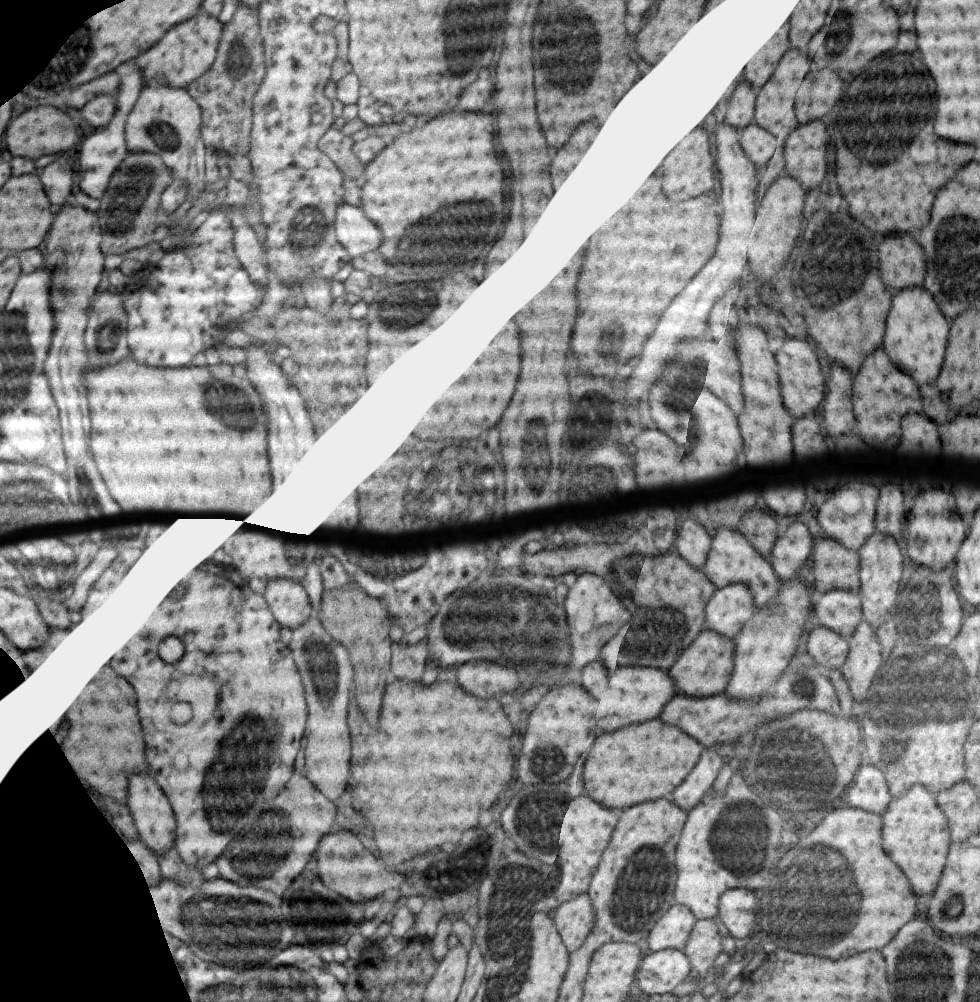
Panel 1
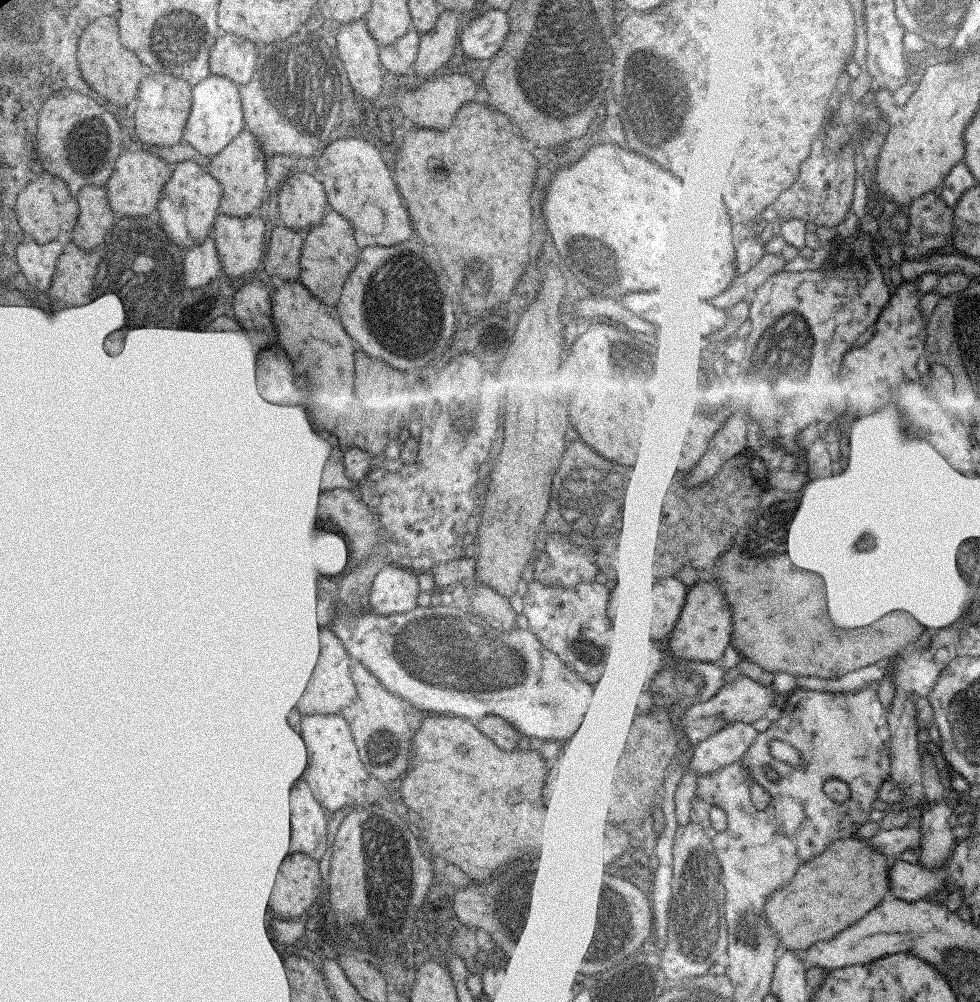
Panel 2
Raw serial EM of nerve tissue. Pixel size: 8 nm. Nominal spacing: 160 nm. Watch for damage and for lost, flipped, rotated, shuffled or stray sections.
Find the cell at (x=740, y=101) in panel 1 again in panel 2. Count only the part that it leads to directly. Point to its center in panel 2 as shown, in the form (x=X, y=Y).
(x=425, y=9)

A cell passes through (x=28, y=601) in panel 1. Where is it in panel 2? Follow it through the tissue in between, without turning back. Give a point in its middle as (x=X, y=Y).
(x=891, y=841)

